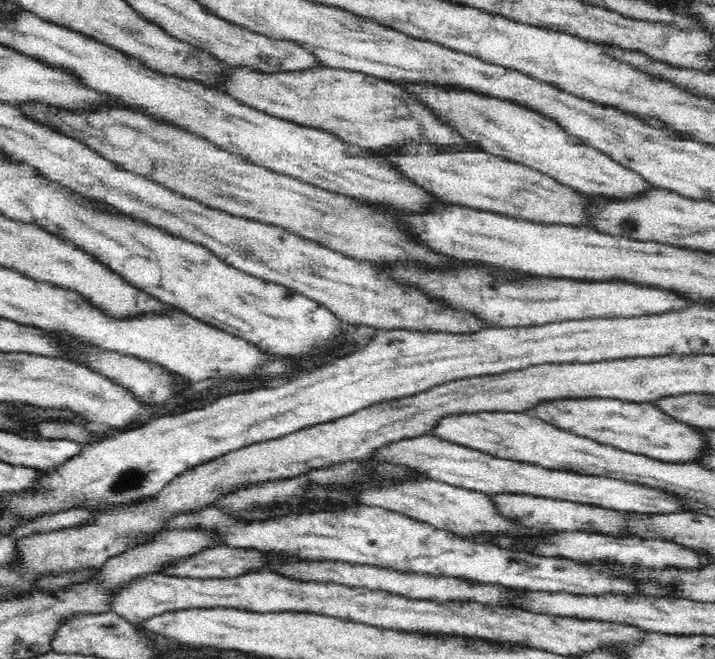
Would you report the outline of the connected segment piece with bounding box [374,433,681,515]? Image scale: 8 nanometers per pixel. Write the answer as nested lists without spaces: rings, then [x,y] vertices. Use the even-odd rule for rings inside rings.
[[[432,433],[418,436],[417,439],[400,440],[400,442],[390,444],[390,447],[381,447],[381,450],[374,456],[392,461],[392,463],[414,467],[418,471],[452,486],[483,492],[487,495],[522,494],[538,498],[554,498],[628,513],[663,515],[681,510],[681,504],[673,496],[655,488],[646,488],[639,484],[614,480],[605,476],[588,476],[502,459],[492,456],[490,453],[450,442]]]

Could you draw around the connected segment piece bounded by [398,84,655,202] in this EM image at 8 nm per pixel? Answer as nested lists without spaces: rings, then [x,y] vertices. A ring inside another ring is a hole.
[[[426,84],[398,85],[420,95],[434,112],[454,125],[466,139],[481,145],[481,150],[553,176],[558,182],[578,189],[582,194],[626,202],[637,200],[655,188],[637,172],[622,166],[603,152],[583,145],[578,137],[563,131],[551,118],[519,104],[454,88],[428,87]]]

